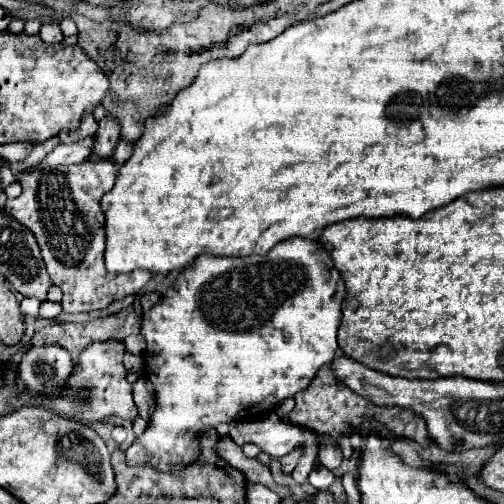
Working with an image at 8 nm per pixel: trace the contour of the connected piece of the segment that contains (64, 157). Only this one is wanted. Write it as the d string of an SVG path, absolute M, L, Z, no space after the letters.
M88 137L80 143L60 143L50 155L46 155L42 165L56 167L56 165L82 163L92 155L92 143L94 143L94 137Z

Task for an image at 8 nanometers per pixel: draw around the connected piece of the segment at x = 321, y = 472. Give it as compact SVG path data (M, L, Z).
M314 467L310 471L310 477L308 477L310 485L314 485L316 489L328 489L334 483L334 479L336 479L334 473L328 471L326 467Z

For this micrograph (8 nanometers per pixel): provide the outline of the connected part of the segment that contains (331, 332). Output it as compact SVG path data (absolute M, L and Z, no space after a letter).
M288 239L284 243L278 243L268 251L266 259L260 255L246 255L244 259L228 259L228 257L214 257L214 255L200 255L192 267L184 269L176 283L170 285L162 301L158 301L150 311L144 311L142 323L140 323L140 335L146 339L146 351L144 351L144 375L152 381L156 389L156 411L150 419L148 429L134 441L134 445L126 451L126 461L128 465L150 465L158 471L172 471L172 469L186 469L196 457L198 457L198 429L210 425L216 427L220 423L234 423L234 421L244 421L250 419L258 411L270 411L276 405L280 405L284 399L294 397L296 393L308 389L308 383L316 377L316 371L334 359L334 353L338 349L336 343L336 333L340 327L342 311L340 303L344 299L344 281L340 273L332 267L332 259L324 247L320 247L318 241L308 241L308 239Z

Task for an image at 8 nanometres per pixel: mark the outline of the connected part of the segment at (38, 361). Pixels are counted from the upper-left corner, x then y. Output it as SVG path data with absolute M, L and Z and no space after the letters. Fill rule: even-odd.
M32 345L18 367L22 381L32 393L56 393L58 387L50 383L66 383L72 373L72 357L60 345Z

